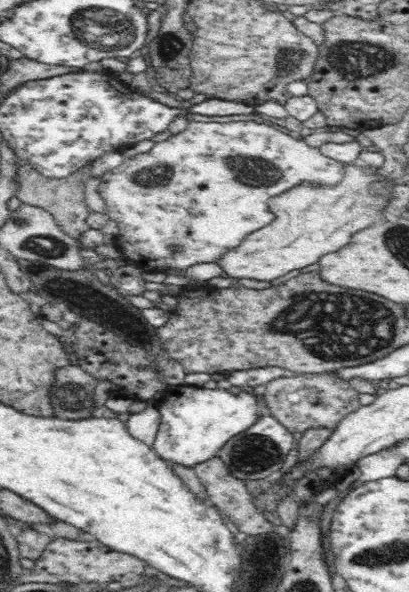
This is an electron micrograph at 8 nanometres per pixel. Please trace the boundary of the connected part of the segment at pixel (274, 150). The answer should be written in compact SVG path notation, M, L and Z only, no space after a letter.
M191 121L183 132L155 143L147 153L125 158L119 166L101 175L98 192L104 200L106 214L119 227L119 235L113 242L124 257L134 263L179 256L173 258L171 268L183 274L194 264L220 259L229 249L239 246L247 235L273 222L275 216L270 212L269 198L306 181L313 185L337 185L343 174L342 162L271 126L255 121L225 124Z

